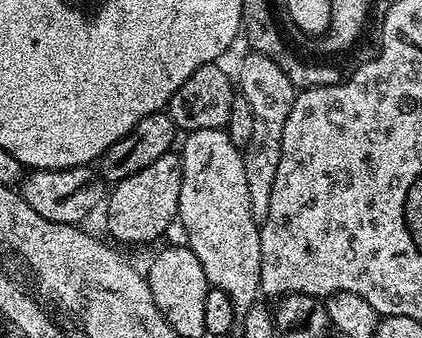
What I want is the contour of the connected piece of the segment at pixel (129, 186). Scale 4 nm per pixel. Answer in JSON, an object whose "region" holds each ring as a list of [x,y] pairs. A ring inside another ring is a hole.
{"region":[[[171,153],[152,161],[152,165],[140,169],[140,173],[132,173],[132,177],[124,177],[124,181],[113,184],[104,203],[105,234],[118,245],[150,243],[153,239],[160,238],[170,226],[175,226],[180,205],[181,180],[182,160],[177,154]]]}

